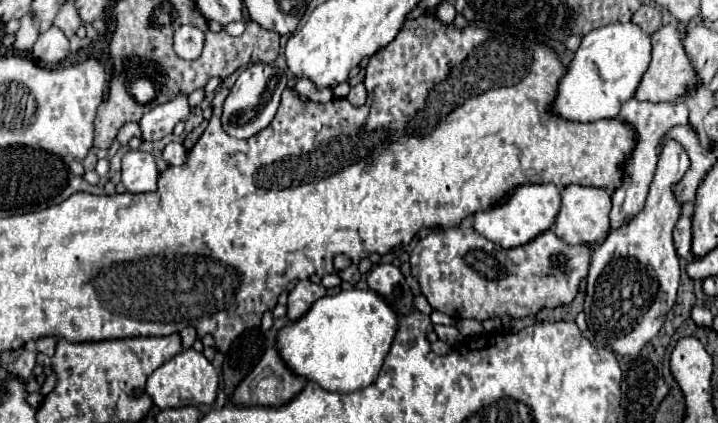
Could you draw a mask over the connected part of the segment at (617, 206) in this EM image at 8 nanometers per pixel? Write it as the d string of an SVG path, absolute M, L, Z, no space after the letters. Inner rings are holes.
M630 99L630 101L626 101L622 105L620 119L628 127L632 127L632 131L636 135L636 143L634 143L632 153L628 155L628 159L622 165L622 185L612 193L610 231L624 227L644 207L644 201L646 201L646 195L648 195L648 187L652 183L654 169L656 169L656 163L658 163L658 145L662 141L662 135L668 133L668 129L672 129L674 125L684 125L688 121L688 107L684 105L684 101L676 101L676 103L648 103L648 101Z

